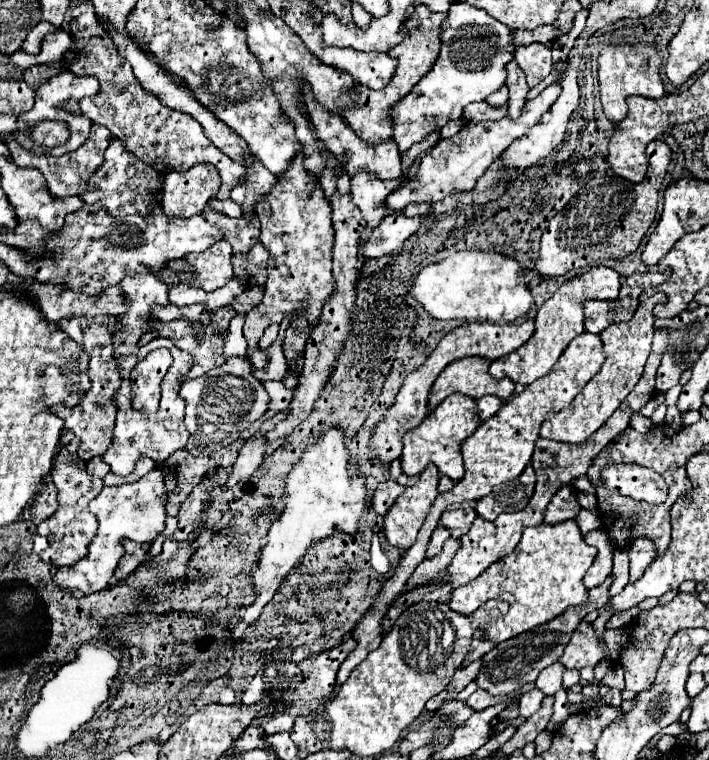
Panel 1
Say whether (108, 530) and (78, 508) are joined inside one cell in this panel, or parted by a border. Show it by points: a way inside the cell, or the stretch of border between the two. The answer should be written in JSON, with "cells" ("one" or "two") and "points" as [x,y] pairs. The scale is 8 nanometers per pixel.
{"cells":"two","points":[[88,550],[90,541],[95,537],[96,529],[98,528],[98,520],[90,511],[89,504],[101,491]]}

